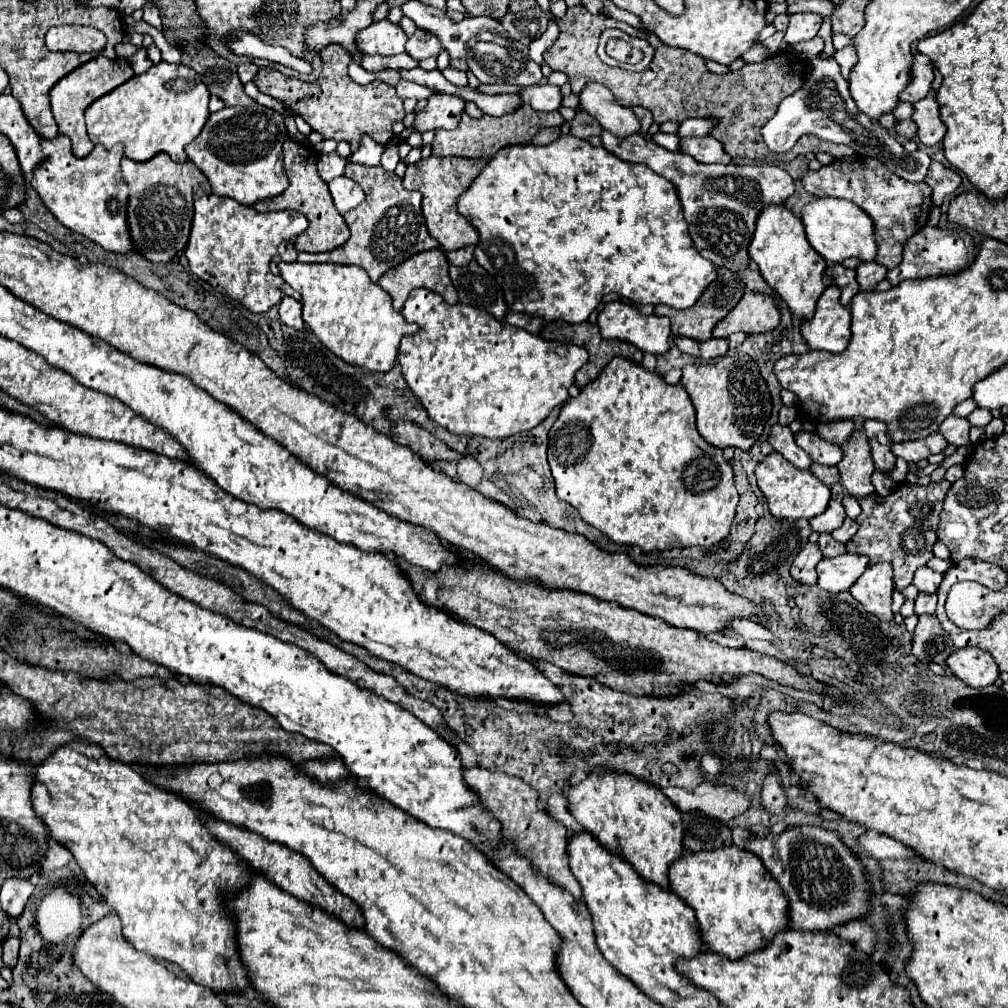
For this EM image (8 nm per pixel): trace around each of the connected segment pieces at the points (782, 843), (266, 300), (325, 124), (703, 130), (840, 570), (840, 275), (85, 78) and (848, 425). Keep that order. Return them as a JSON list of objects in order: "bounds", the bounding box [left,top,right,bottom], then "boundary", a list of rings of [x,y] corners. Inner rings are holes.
[{"bounds":[745,825,869,931],"boundary":[[[813,825],[791,827],[779,835],[753,835],[745,841],[745,849],[757,855],[773,879],[785,889],[785,895],[789,897],[791,929],[829,931],[837,925],[869,915],[869,879],[865,865],[843,845],[835,831]]]},{"bounds":[185,195,307,313],"boundary":[[[201,195],[195,199],[195,217],[189,235],[185,255],[191,271],[209,283],[219,293],[229,295],[253,313],[265,313],[279,305],[283,293],[273,291],[265,277],[269,273],[269,261],[277,255],[279,245],[291,241],[307,229],[307,219],[297,211],[257,213],[247,205],[241,205],[229,197]]]},{"bounds":[253,45,405,151],"boundary":[[[327,45],[323,51],[333,53],[331,57],[323,59],[323,71],[317,81],[303,83],[299,79],[291,79],[281,75],[275,69],[259,67],[253,83],[257,89],[265,95],[271,95],[279,99],[283,105],[287,105],[295,115],[301,115],[305,123],[311,125],[313,131],[321,133],[323,139],[335,139],[335,141],[347,141],[351,145],[351,151],[359,147],[361,135],[371,135],[377,143],[385,145],[393,139],[393,123],[401,121],[405,117],[403,101],[397,97],[395,87],[375,79],[369,85],[357,85],[349,75],[349,53],[341,45]]]},{"bounds":[679,119,715,137],"boundary":[[[687,119],[679,127],[679,137],[699,137],[699,135],[709,135],[715,129],[715,119]]]},{"bounds":[817,553,869,593],"boundary":[[[843,553],[833,559],[823,557],[817,563],[817,575],[819,575],[817,585],[821,585],[821,589],[825,589],[829,593],[847,591],[861,577],[861,573],[867,569],[867,565],[869,565],[867,555]]]},{"bounds":[833,265,859,305],"boundary":[[[833,265],[833,281],[837,283],[837,287],[841,289],[841,303],[849,305],[851,297],[859,293],[859,285],[855,279],[855,271],[845,269],[843,265]]]},{"bounds":[51,55,133,157],"boundary":[[[103,55],[91,59],[89,63],[77,67],[73,73],[65,75],[53,89],[51,89],[51,109],[53,109],[53,115],[55,115],[55,121],[59,125],[59,133],[67,135],[73,143],[73,153],[77,157],[85,157],[93,151],[93,143],[87,135],[87,129],[85,129],[85,109],[97,101],[101,95],[109,93],[111,89],[123,85],[125,81],[129,81],[133,77],[133,69],[131,69],[131,63],[123,57],[117,57],[117,59],[107,59]]]},{"bounds":[817,419,855,445],"boundary":[[[839,419],[839,421],[819,421],[817,423],[817,433],[835,445],[841,445],[855,429],[855,423],[851,419]]]}]

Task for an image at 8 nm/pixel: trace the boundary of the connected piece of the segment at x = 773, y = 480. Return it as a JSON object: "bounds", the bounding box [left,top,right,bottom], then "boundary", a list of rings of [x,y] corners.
{"bounds":[755,451,831,519],"boundary":[[[773,451],[769,453],[757,467],[755,467],[757,485],[763,491],[769,511],[777,519],[811,519],[815,515],[821,515],[827,509],[827,503],[831,499],[831,491],[825,483],[821,483],[809,469],[797,469],[793,467],[781,453]]]}

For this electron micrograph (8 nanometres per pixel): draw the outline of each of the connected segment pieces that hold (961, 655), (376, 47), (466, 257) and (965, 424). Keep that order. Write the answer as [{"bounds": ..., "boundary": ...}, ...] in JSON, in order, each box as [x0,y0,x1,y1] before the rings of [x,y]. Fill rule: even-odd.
[{"bounds":[947,647,999,687],"boundary":[[[965,647],[953,651],[947,659],[947,665],[951,667],[953,675],[957,675],[969,687],[987,687],[993,685],[999,677],[999,667],[993,655],[979,647]]]},{"bounds":[357,19,407,55],"boundary":[[[385,19],[361,29],[357,33],[357,41],[361,41],[361,49],[365,49],[365,53],[397,55],[405,53],[407,35],[399,25],[393,25],[391,21]]]},{"bounds":[445,247,473,265],"boundary":[[[461,247],[461,249],[455,249],[455,251],[447,251],[445,253],[449,263],[451,265],[467,265],[471,259],[473,259],[473,247]]]},{"bounds":[939,415,971,447],"boundary":[[[949,415],[939,427],[939,431],[945,435],[945,439],[955,447],[969,443],[969,429],[971,429],[969,421],[961,419],[957,415]]]}]

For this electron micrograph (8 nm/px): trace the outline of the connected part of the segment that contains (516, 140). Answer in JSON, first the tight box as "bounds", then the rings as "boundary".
{"bounds":[431,105,565,161],"boundary":[[[521,105],[513,113],[501,115],[501,117],[483,115],[481,119],[473,119],[467,113],[463,113],[463,119],[461,119],[457,129],[453,129],[453,131],[445,131],[445,129],[435,131],[435,139],[431,143],[431,151],[433,151],[433,155],[441,155],[441,157],[455,155],[455,157],[489,161],[501,147],[529,143],[537,135],[539,129],[543,129],[543,127],[559,127],[563,123],[565,123],[565,119],[561,117],[559,111],[541,113],[541,111],[529,109],[529,105]]]}

